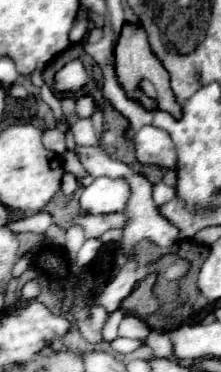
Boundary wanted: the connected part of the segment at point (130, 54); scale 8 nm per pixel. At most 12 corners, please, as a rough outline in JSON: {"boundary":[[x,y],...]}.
{"boundary":[[124,24],[116,44],[116,76],[126,92],[142,80],[156,108],[180,118],[168,72],[142,28]]}

